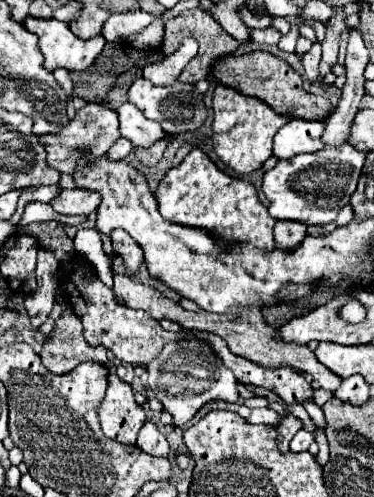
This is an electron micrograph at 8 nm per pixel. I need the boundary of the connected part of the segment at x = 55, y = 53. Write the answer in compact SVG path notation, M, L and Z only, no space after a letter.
M26 17L26 21L22 21L22 25L30 31L30 33L36 33L38 35L38 47L44 55L44 69L48 71L56 71L56 69L66 69L66 71L84 71L88 69L94 59L102 53L104 45L106 45L106 39L102 35L98 37L92 37L88 41L84 39L78 39L70 27L62 21L56 21L56 19L36 19L36 17Z

